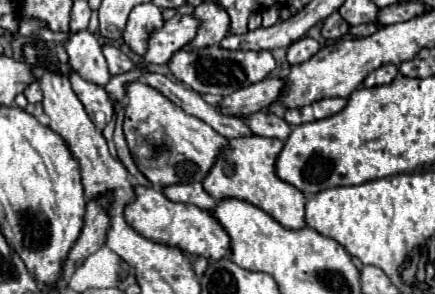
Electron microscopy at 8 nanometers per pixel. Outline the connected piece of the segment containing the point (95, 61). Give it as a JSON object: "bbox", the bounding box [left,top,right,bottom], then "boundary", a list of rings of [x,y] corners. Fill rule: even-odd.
{"bbox":[66,30,110,88],"boundary":[[[86,30],[70,34],[66,50],[70,56],[70,66],[84,80],[88,80],[96,86],[102,86],[102,88],[108,84],[108,80],[110,80],[108,64],[106,64],[106,58],[102,54],[100,42],[94,34],[90,34]]]}

